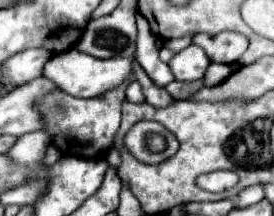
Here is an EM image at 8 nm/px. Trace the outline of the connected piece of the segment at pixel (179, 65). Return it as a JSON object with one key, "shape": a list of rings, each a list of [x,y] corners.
{"shape":[[[195,44],[177,52],[175,58],[169,62],[169,66],[175,74],[175,80],[199,80],[199,78],[203,78],[209,64],[211,64],[211,60],[203,52],[203,48],[195,46]]]}

